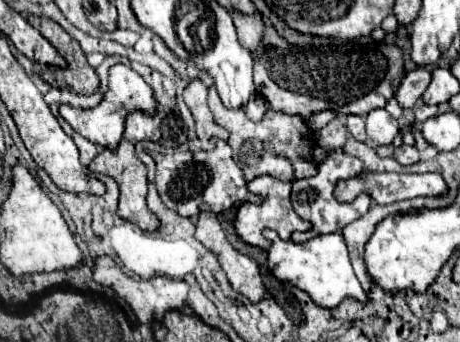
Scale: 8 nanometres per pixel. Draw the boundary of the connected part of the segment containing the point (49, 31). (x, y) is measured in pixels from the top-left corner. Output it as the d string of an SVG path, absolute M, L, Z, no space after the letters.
M27 16L29 24L37 28L57 50L59 54L67 60L67 68L63 70L63 80L65 88L77 94L93 94L99 88L99 78L95 70L89 66L81 46L77 40L73 40L57 22L45 18L45 16Z

